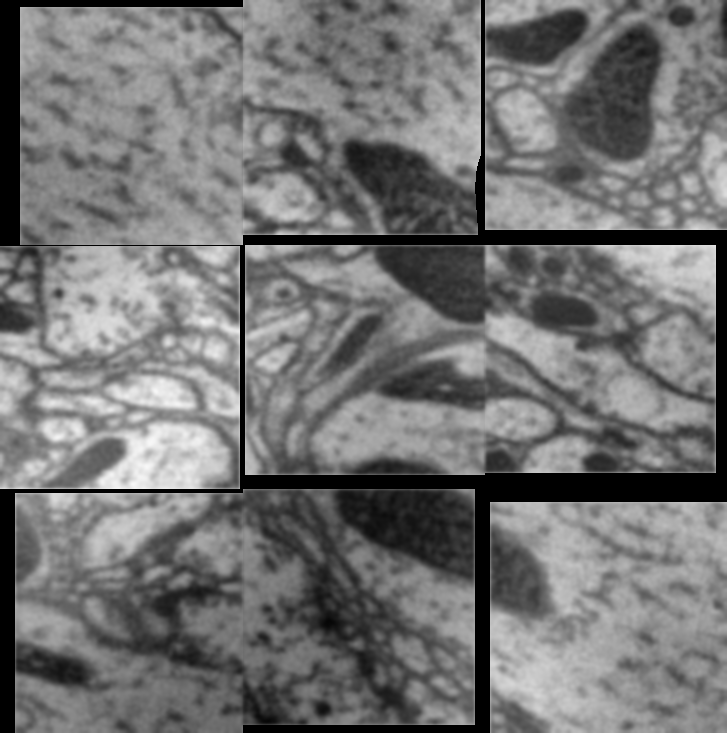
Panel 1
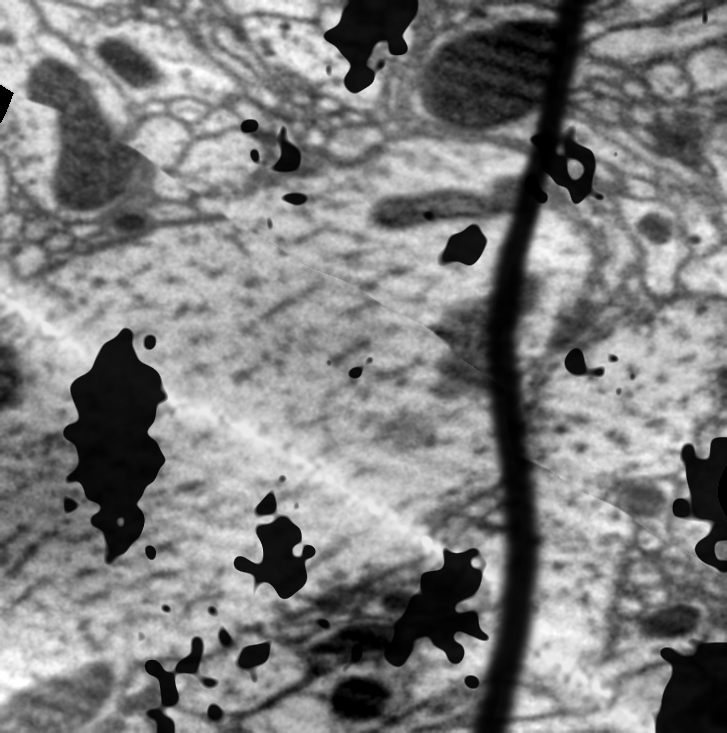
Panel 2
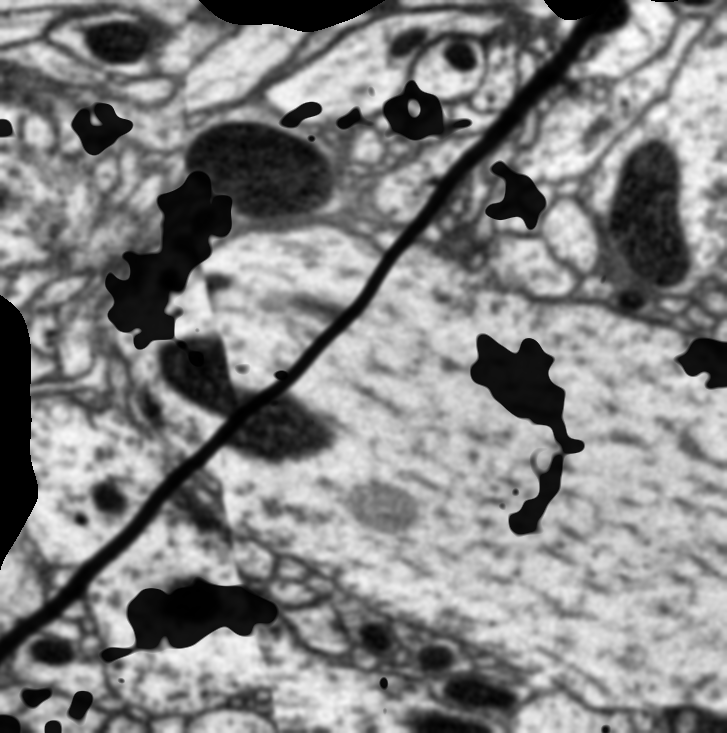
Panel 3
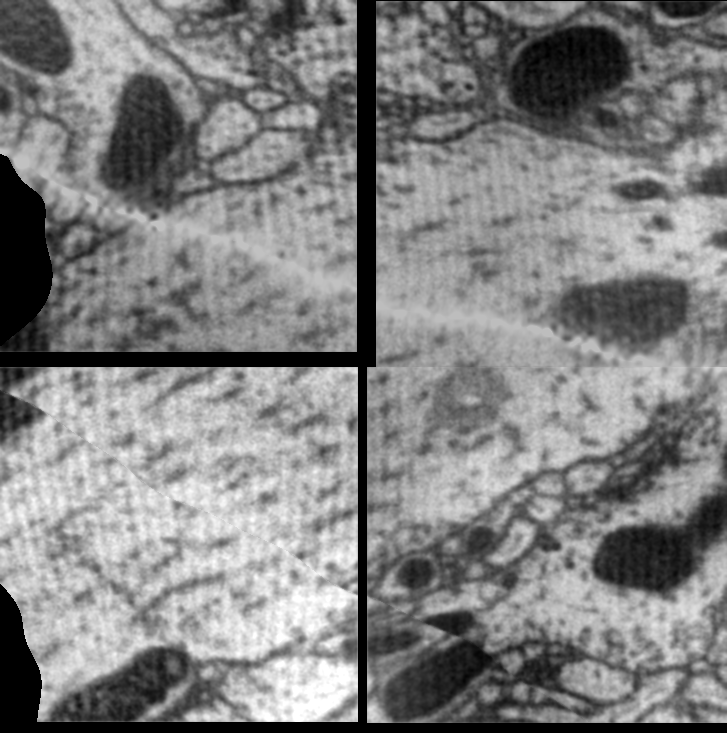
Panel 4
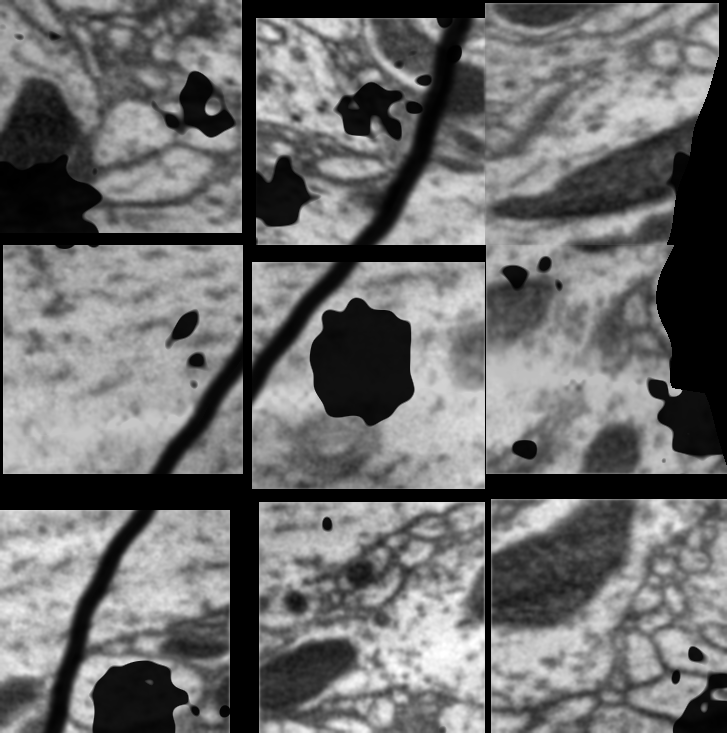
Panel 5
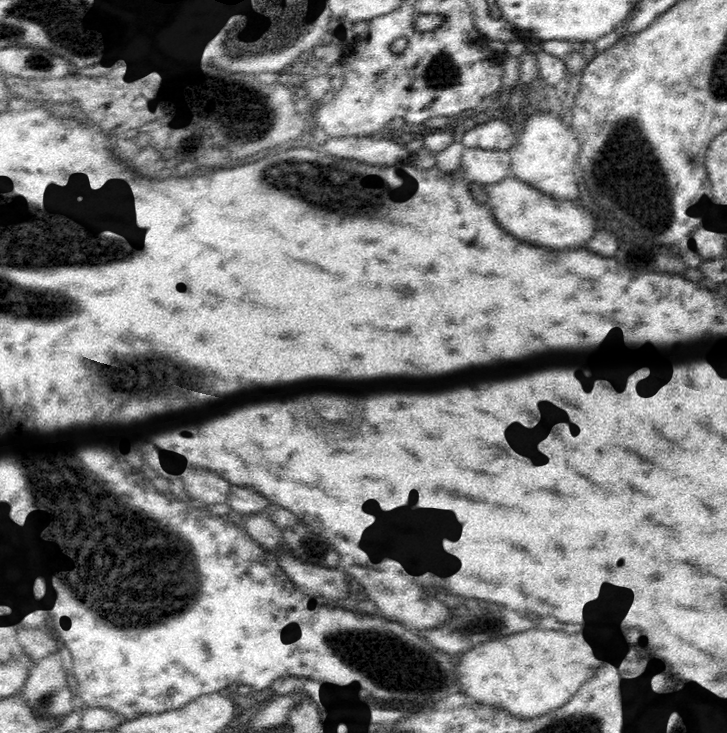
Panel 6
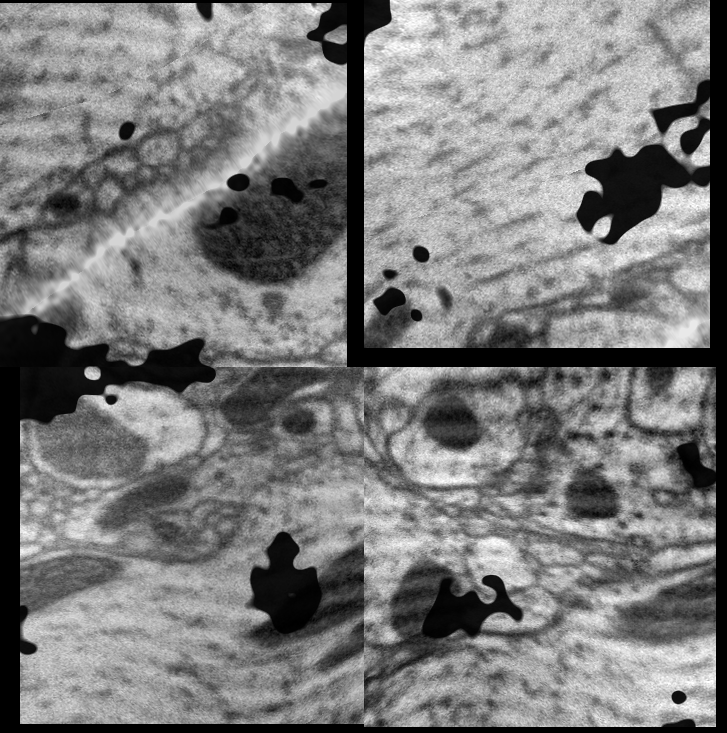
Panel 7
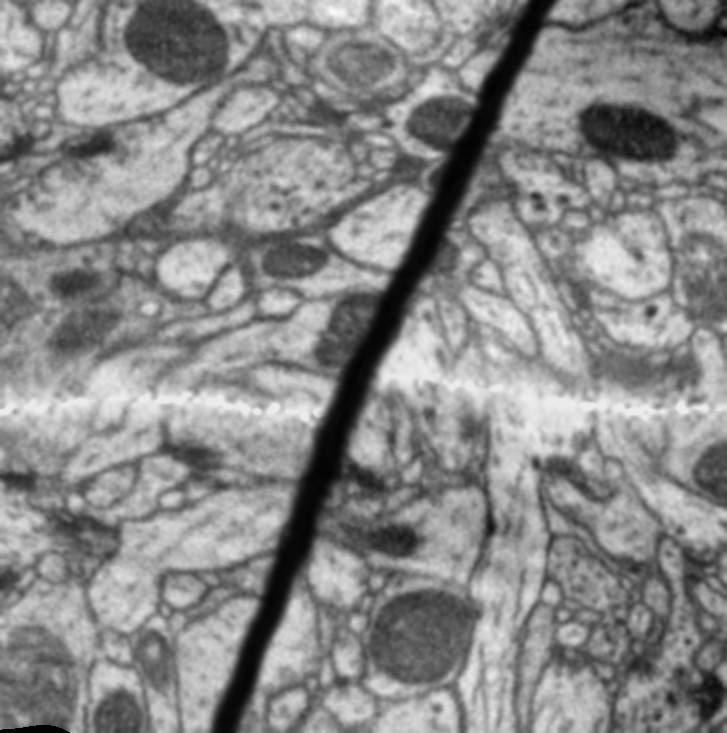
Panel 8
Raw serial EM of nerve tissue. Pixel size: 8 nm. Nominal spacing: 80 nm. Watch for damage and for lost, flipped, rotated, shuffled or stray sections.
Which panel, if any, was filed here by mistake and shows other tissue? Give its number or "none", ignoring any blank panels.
8

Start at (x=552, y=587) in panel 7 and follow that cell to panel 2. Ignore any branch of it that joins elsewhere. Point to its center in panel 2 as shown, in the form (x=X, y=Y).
(x=219, y=120)

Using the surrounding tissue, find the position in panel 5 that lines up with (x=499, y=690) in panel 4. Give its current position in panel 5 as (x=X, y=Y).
(x=340, y=701)

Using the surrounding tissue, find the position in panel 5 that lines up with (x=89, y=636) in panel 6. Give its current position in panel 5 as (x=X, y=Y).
(x=596, y=625)

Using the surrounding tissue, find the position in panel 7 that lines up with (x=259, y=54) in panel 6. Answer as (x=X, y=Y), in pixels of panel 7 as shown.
(x=98, y=471)

